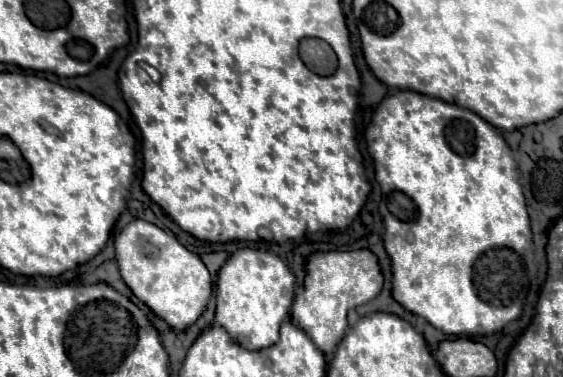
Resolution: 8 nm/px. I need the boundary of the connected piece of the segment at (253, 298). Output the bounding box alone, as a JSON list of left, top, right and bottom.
[216,248,296,350]

